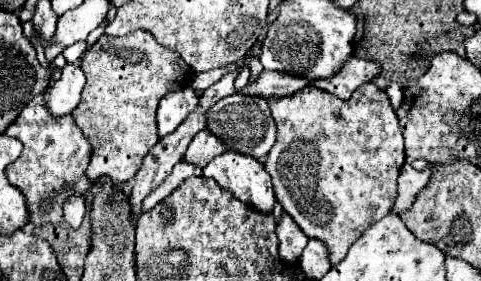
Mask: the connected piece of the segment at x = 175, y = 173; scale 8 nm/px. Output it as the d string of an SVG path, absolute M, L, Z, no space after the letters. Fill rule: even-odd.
M180 162L176 164L176 168L168 174L168 178L152 190L152 194L142 202L144 204L144 210L150 210L154 208L160 200L164 200L172 190L176 190L188 176L198 176L200 174L200 168L198 166L192 166L192 164L186 164L186 162Z

